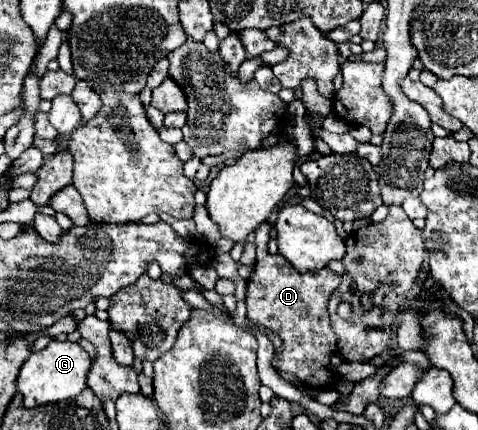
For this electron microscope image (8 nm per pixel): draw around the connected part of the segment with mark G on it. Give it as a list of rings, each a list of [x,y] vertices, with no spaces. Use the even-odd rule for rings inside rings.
[[[51,340],[43,350],[31,354],[21,366],[17,378],[17,392],[23,394],[23,404],[35,408],[41,404],[53,404],[67,398],[75,398],[87,386],[87,370],[91,366],[89,354],[75,342]]]

